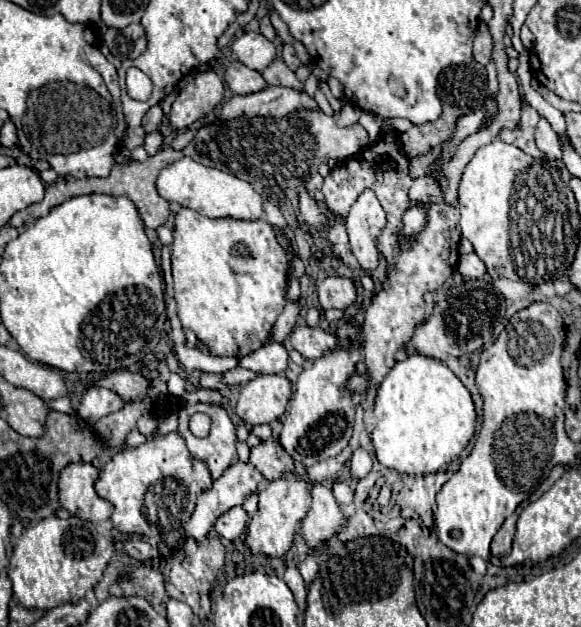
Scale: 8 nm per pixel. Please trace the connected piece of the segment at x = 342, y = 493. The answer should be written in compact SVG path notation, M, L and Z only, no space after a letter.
M334 483L332 491L334 491L334 497L336 497L336 501L340 505L348 505L354 499L354 493L352 493L352 489L346 483Z

